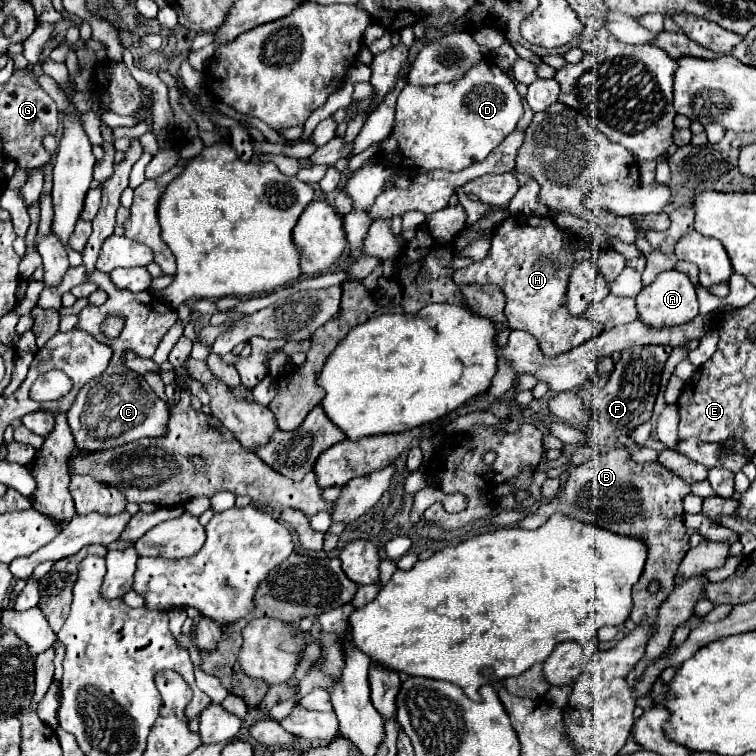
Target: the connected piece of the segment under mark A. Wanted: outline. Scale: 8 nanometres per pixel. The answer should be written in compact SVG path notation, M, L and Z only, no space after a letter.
M678 270L662 272L650 286L642 288L642 292L636 296L636 308L638 308L638 318L650 328L686 324L698 316L698 300L694 284L686 274Z

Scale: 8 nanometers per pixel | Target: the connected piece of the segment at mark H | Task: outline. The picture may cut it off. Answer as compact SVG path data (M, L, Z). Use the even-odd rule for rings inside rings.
M522 216L520 224L500 224L492 236L490 254L482 262L474 262L466 268L456 270L452 280L460 288L468 286L468 284L494 284L494 286L498 286L506 296L504 314L506 314L508 322L512 324L512 328L518 328L518 330L532 334L538 340L540 350L544 354L558 356L558 354L564 354L576 346L580 346L582 342L592 338L596 332L594 322L576 318L576 316L568 314L568 308L566 308L566 286L568 286L568 276L570 276L572 268L580 260L592 256L590 252L576 250L576 244L578 244L578 238L574 234L570 234L568 230L560 232L560 228L550 218Z

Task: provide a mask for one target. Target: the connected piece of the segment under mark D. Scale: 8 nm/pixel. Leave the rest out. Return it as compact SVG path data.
M482 60L464 76L464 80L452 82L452 84L438 84L438 86L414 86L406 84L402 92L398 94L396 102L396 116L394 116L394 128L388 138L380 142L380 154L394 162L394 154L402 156L408 166L422 168L422 170L462 170L474 162L482 162L518 124L522 118L522 98L518 96L514 82L496 66L496 62Z

